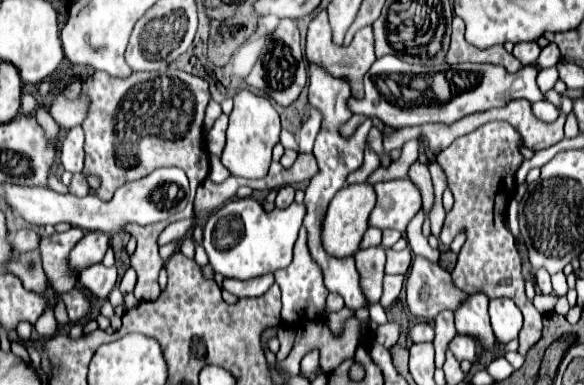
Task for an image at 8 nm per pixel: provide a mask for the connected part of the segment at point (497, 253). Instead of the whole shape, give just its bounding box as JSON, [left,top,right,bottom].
[436,121,544,355]

